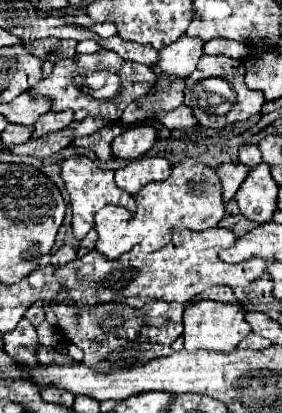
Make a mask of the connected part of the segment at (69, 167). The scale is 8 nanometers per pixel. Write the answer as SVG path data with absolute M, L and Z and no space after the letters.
M73 156L73 158L63 160L61 162L61 178L63 178L69 198L71 198L71 206L73 206L71 228L73 228L73 236L77 240L83 240L83 236L93 228L93 216L99 208L103 208L107 204L117 204L117 206L129 208L131 212L135 210L133 196L115 184L115 172L95 168L95 162L87 156Z

